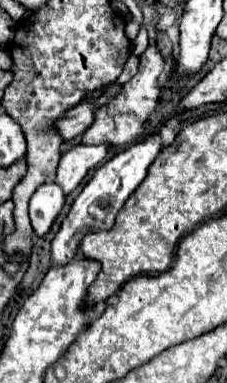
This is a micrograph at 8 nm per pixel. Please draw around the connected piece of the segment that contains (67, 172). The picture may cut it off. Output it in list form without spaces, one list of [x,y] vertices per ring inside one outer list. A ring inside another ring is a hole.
[[[79,144],[71,148],[69,152],[61,156],[55,182],[61,186],[65,194],[71,194],[81,184],[81,180],[87,176],[87,172],[91,168],[97,168],[105,160],[105,156],[107,156],[105,144],[99,144],[99,146]]]

